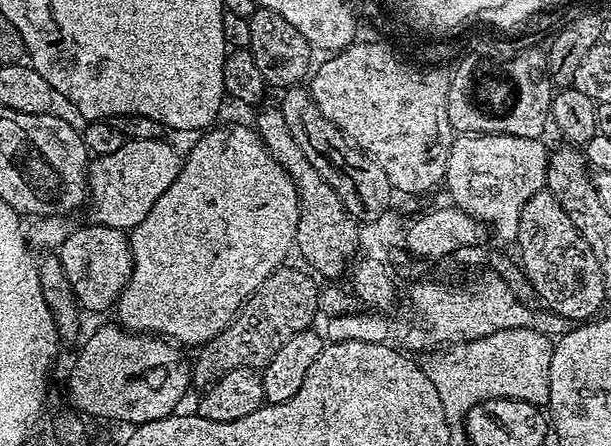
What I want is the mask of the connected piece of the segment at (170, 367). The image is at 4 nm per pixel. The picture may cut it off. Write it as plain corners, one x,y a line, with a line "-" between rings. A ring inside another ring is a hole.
111,324
111,326
102,326
99,330
94,330
86,338
86,343
78,350
78,355
74,358
74,367
70,370
70,402
69,405
73,407
75,411
81,412
83,415
89,416
91,414
94,418
111,418
114,422
130,422
131,427
142,426
145,422
151,422
152,420
160,420
161,418
167,418
170,414
175,413
179,409
178,406
182,402
182,397
186,394
186,389
191,389
192,386
192,366
181,354
183,351
179,349
175,343
161,337
152,334
144,334
141,332
135,332
133,330
125,329
117,324

